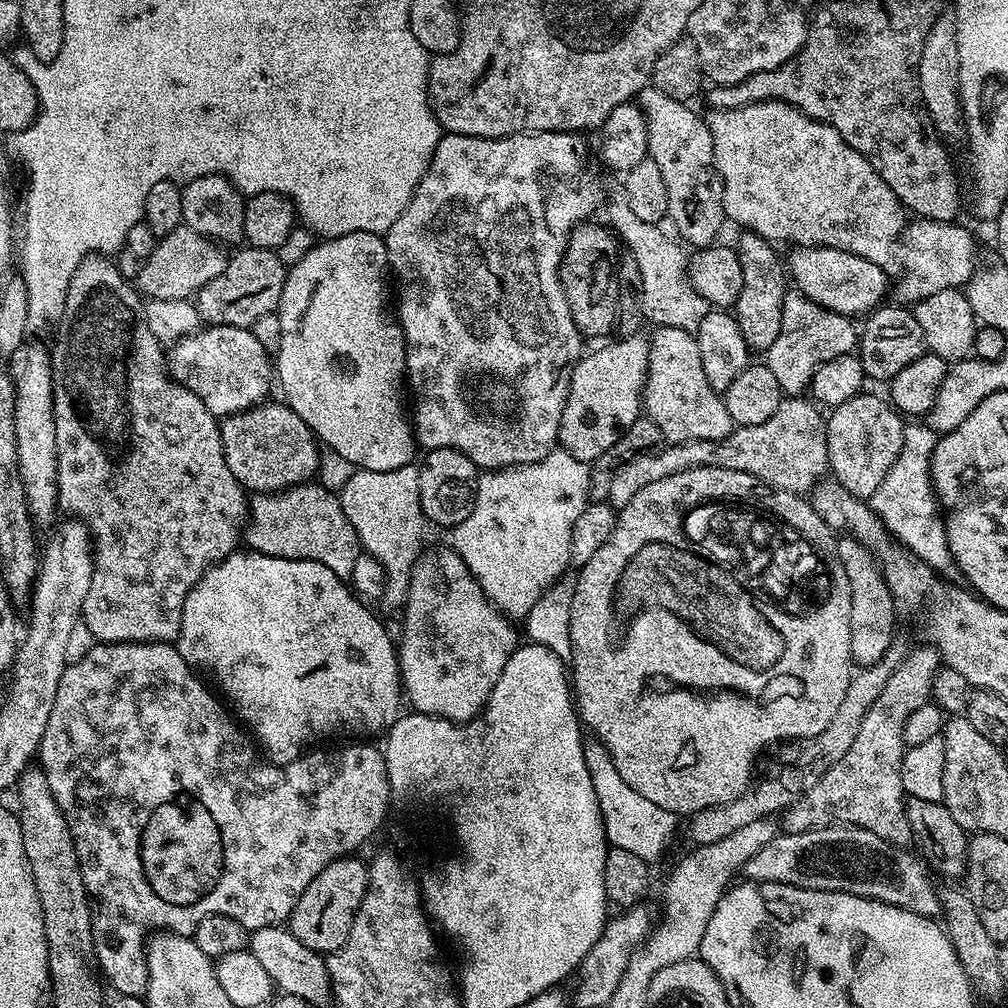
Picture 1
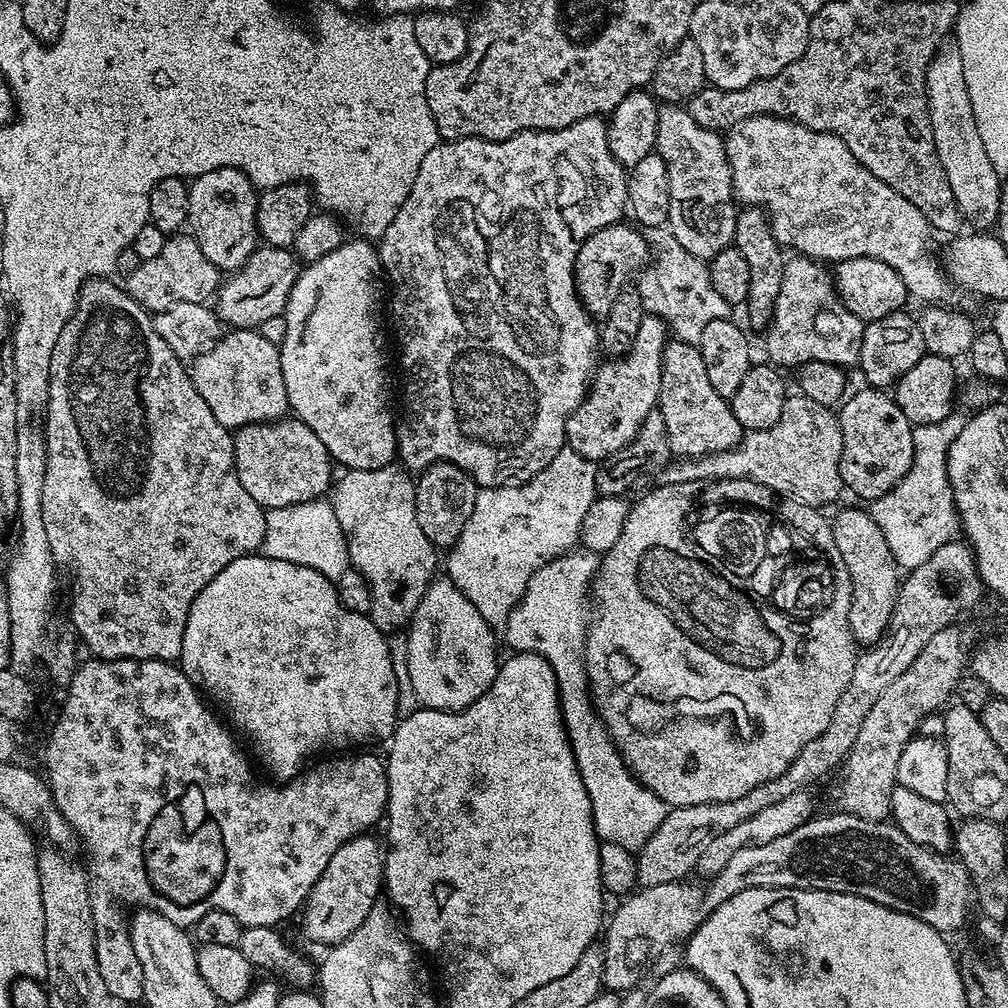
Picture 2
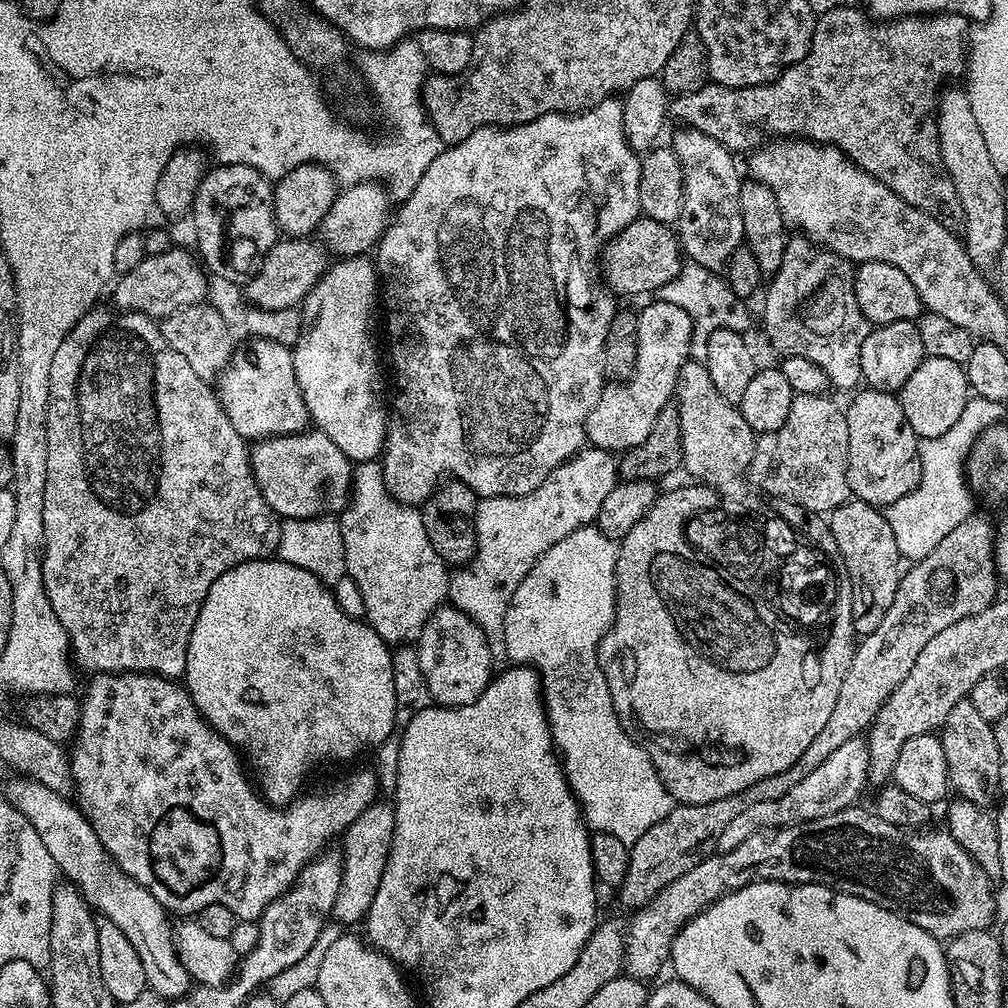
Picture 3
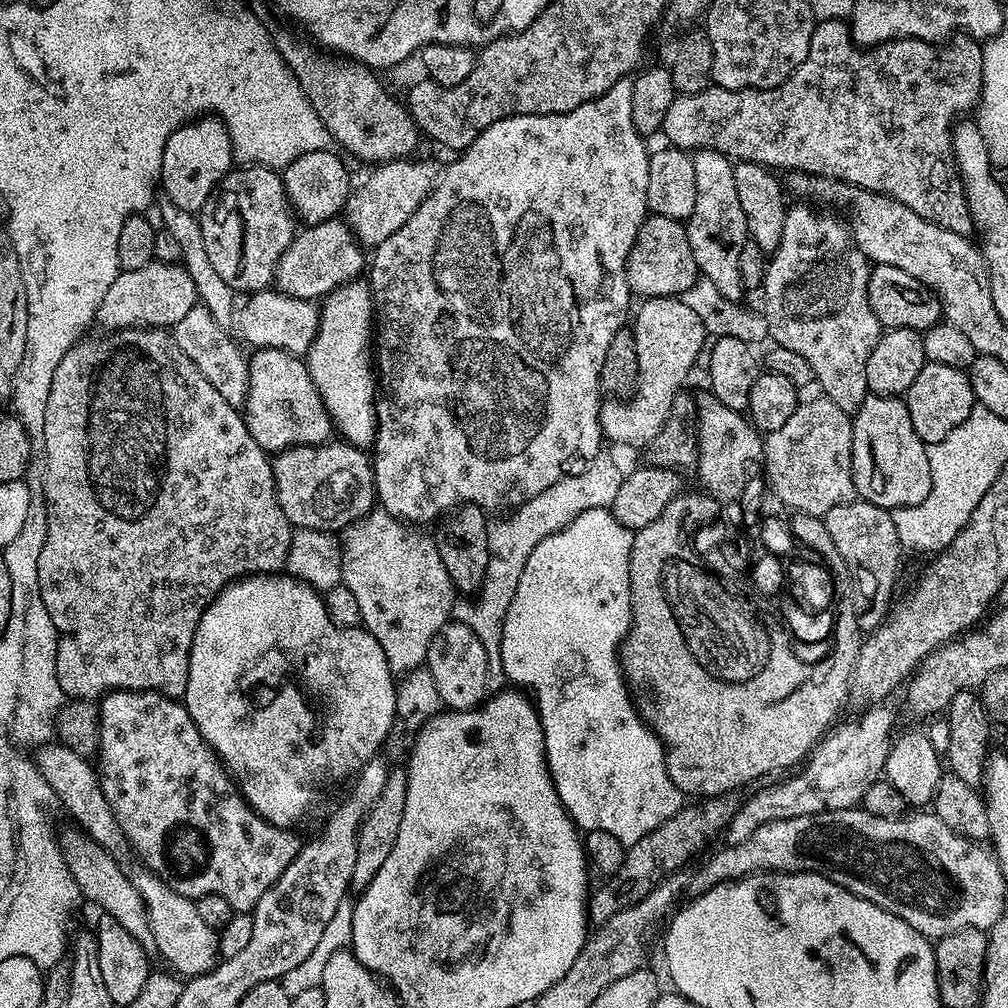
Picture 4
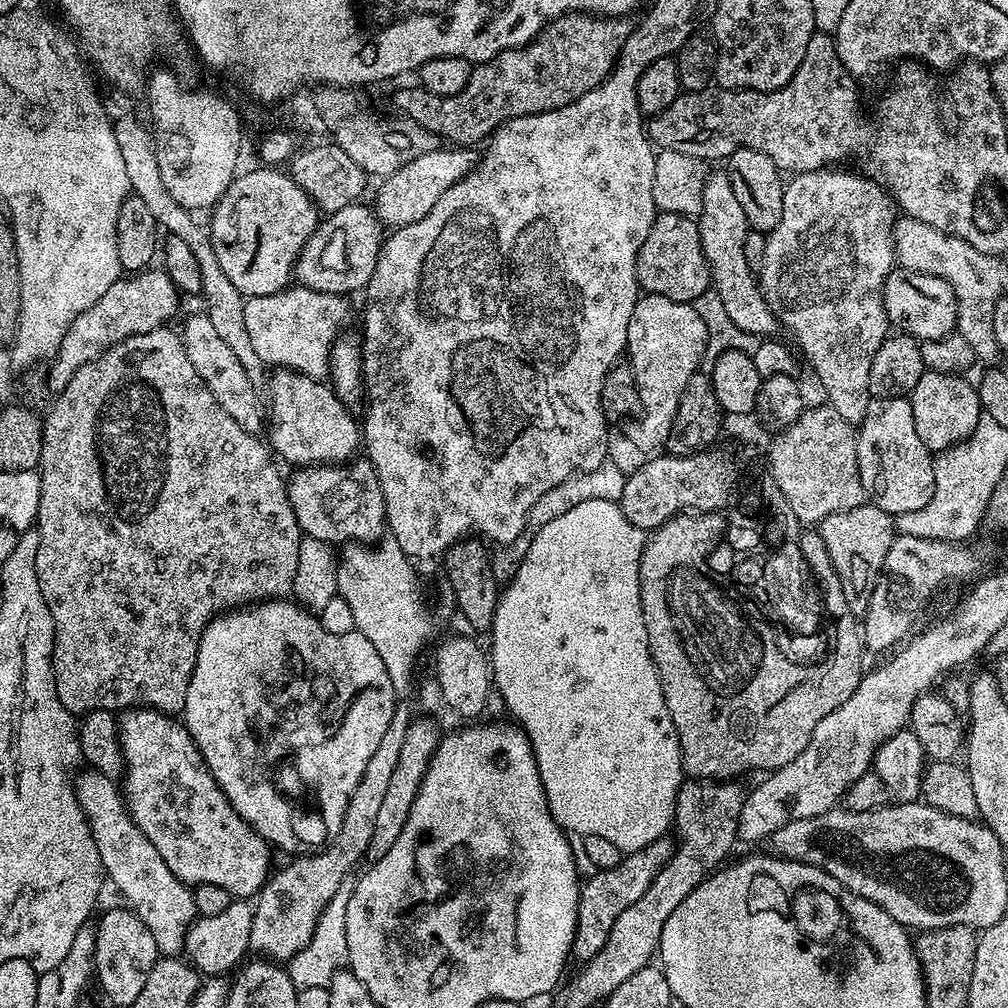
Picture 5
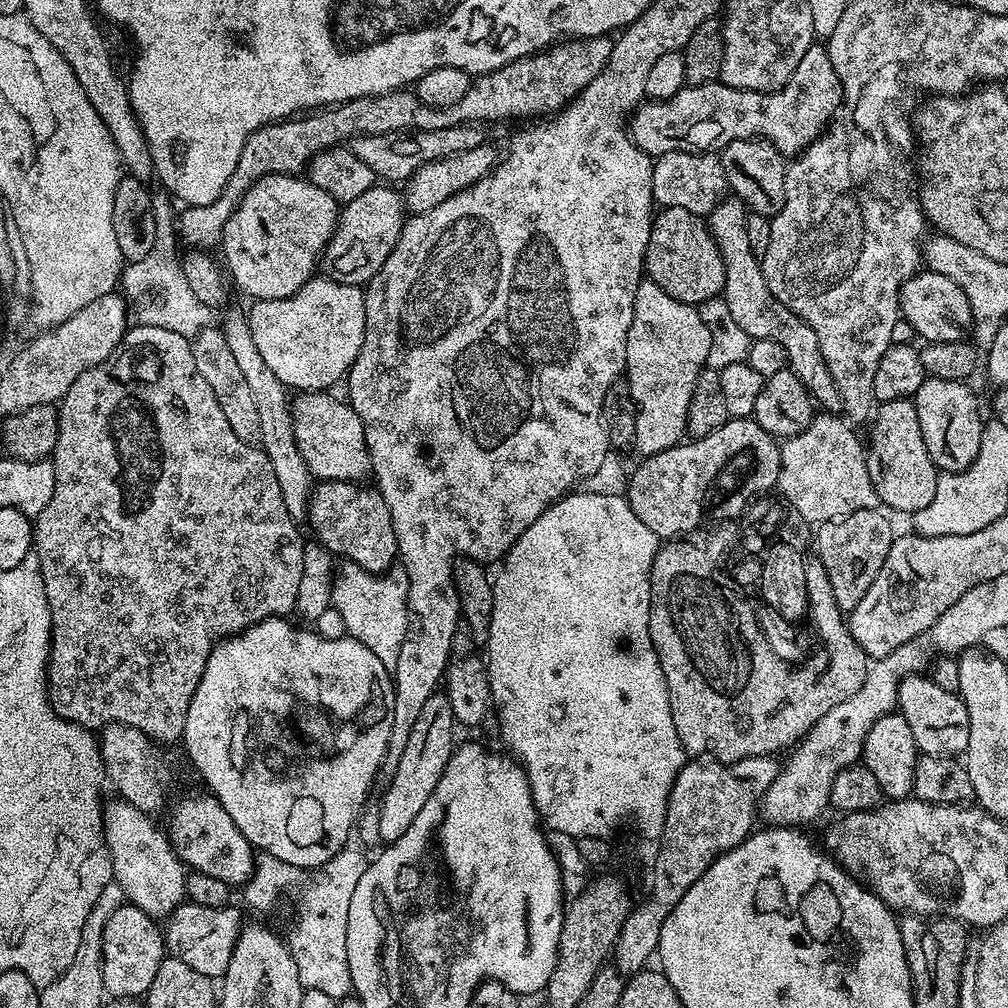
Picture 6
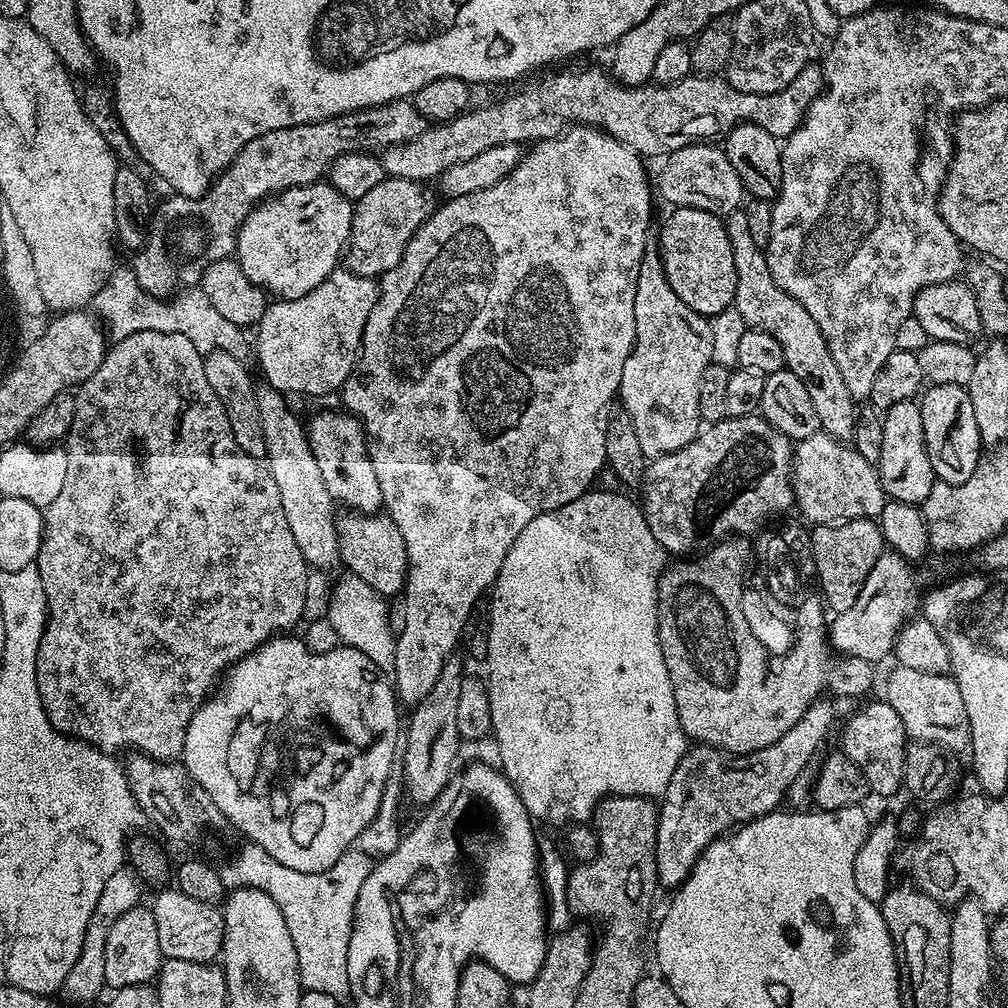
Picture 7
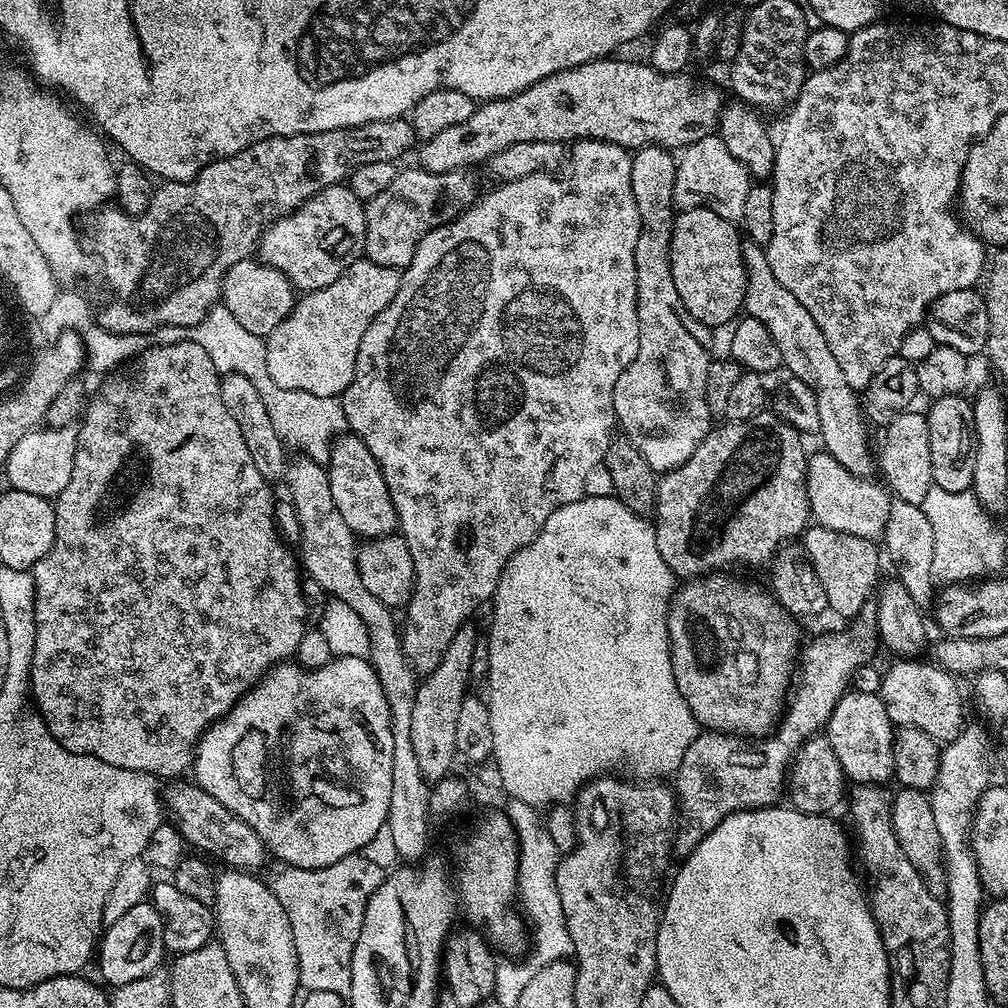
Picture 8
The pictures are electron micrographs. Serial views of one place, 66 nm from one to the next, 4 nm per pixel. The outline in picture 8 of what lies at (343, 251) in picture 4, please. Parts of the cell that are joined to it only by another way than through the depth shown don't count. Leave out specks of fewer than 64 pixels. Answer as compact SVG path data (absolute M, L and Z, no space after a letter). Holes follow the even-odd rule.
M419 166L397 171L394 182L378 194L378 198L367 201L366 230L364 231L363 255L370 262L387 268L405 269L418 242L430 230L448 223L465 212L478 199L476 180L464 170L454 172L427 172Z

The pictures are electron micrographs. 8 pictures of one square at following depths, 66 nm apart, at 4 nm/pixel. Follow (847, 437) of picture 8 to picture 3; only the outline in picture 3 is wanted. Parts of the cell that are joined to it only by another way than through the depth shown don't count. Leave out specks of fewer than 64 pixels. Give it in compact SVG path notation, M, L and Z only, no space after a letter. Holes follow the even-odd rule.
M684 126L670 141L672 153L682 166L684 201L680 217L674 225L683 255L691 263L719 273L731 260L737 248L744 244L740 185L742 177L736 169L737 157L722 142Z

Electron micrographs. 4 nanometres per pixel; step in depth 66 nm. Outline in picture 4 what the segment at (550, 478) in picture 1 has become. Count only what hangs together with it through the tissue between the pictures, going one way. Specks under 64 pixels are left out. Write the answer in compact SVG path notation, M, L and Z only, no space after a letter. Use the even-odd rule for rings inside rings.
M607 454L596 456L583 468L586 469L578 473L577 476L565 474L558 482L554 482L554 486L542 490L542 494L534 494L534 498L530 498L519 508L511 509L505 515L508 516L505 520L498 521L496 525L493 523L489 527L489 562L486 563L485 578L478 591L480 600L474 600L478 598L460 598L455 601L452 607L451 615L459 623L470 626L470 630L474 630L474 634L478 634L478 638L486 650L486 658L488 659L486 662L486 693L488 694L503 692L506 688L504 671L502 670L502 622L506 622L506 610L510 610L510 602L514 599L514 590L518 590L518 578L522 578L522 570L526 570L526 558L530 558L534 546L538 546L538 542L542 542L542 538L562 530L567 524L574 522L574 518L578 514L582 514L586 510L611 507L615 495L618 494L624 472L620 470L619 464L614 462Z

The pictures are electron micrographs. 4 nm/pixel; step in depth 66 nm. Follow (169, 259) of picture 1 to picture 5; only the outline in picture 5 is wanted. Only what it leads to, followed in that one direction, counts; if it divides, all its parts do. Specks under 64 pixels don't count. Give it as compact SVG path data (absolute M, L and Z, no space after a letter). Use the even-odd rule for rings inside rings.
M145 270L135 274L125 275L116 280L110 290L106 290L103 299L92 308L87 315L80 317L68 339L64 341L63 352L60 353L59 364L52 372L52 384L60 390L70 382L76 371L83 364L98 358L107 348L120 344L126 338L146 334L155 328L163 328L169 323L168 319L176 312L180 304L181 289L168 277L163 270Z

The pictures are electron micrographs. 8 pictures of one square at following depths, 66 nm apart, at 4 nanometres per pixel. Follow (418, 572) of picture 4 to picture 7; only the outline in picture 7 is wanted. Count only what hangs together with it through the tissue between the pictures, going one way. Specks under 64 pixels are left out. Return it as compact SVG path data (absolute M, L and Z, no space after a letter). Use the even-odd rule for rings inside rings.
M345 573L332 590L326 619L334 628L339 641L345 646L362 650L367 657L388 674L393 668L395 631L390 624L387 601L380 596L362 578L352 573Z

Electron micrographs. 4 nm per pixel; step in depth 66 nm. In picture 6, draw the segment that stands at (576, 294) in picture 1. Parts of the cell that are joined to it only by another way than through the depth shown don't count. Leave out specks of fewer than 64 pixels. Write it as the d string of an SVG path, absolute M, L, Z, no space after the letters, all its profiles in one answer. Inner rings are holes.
M682 206L660 208L655 213L644 255L644 270L647 279L662 286L670 298L693 306L719 297L726 282L726 266L705 217L690 214L690 210L682 210Z

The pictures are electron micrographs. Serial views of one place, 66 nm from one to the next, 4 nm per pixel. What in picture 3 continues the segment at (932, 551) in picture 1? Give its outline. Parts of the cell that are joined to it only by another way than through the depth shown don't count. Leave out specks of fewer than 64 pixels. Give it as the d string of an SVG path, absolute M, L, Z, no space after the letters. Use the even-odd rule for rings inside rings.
M972 394L966 402L966 410L962 410L962 418L950 426L944 434L938 434L936 438L920 440L920 481L914 490L910 490L907 499L914 502L924 492L924 501L920 504L920 513L916 516L916 524L920 528L902 528L900 525L900 504L889 504L883 509L886 522L890 522L890 530L894 533L894 542L898 542L898 550L905 561L915 562L926 558L942 538L958 522L973 515L972 508L973 489L970 487L966 475L965 465L968 456L972 452L974 442L992 424L1001 419L1006 411L1005 405L995 404L986 398Z

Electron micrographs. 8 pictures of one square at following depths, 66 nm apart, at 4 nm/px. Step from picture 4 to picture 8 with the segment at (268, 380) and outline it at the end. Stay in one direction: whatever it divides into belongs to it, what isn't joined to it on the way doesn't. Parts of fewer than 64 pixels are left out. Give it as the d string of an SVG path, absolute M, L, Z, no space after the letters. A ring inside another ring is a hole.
M341 434L332 442L332 456L326 465L330 491L346 526L360 538L391 536L397 531L396 511L386 478L366 442L353 434Z

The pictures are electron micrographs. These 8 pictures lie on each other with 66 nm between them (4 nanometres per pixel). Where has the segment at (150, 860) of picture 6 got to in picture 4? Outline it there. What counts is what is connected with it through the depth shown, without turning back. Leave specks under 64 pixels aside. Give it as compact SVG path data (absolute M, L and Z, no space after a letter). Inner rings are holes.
M49 742L35 749L34 759L40 767L40 773L44 775L46 782L52 788L55 799L57 801L60 799L68 807L69 814L77 820L73 821L83 831L109 850L125 847L124 832L118 826L110 802L106 802L106 794L100 785L97 769L93 765L91 768L88 765L91 763L85 757L74 754L74 750L70 750L62 743ZM143 870L135 873L136 888L142 894L145 906L148 907L148 921L152 927L155 949L164 955L167 967L173 973L184 978L201 976L211 971L218 963L218 932L206 926L196 909L196 901L187 900L178 894L165 880L161 880L155 872Z

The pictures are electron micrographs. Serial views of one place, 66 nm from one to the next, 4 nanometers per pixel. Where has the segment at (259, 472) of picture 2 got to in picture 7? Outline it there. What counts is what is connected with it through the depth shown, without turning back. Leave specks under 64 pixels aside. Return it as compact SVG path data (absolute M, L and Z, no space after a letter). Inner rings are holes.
M348 510L336 521L337 540L340 547L339 563L349 573L357 575L372 587L377 594L385 598L399 597L408 581L408 559L406 542L402 542L402 533L398 526L386 514L365 514Z

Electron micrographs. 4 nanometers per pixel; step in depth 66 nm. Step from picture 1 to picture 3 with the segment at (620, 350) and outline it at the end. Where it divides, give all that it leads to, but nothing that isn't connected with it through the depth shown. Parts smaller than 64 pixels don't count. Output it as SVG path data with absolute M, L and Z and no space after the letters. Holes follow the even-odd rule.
M661 298L653 299L653 304L648 304L638 312L638 362L632 377L626 382L612 382L605 387L600 395L600 400L590 410L590 414L584 420L584 435L587 443L593 448L601 448L611 454L623 454L628 449L646 442L646 438L652 432L654 422L663 408L669 407L673 399L676 383L680 380L682 366L689 363L691 350L693 321L678 306Z

